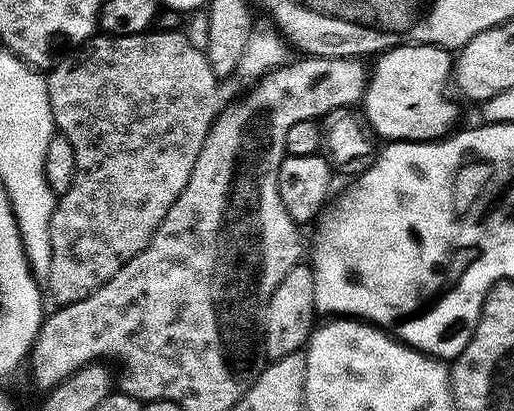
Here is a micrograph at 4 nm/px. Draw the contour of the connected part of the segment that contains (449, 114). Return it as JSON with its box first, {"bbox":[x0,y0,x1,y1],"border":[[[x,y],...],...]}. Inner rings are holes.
{"bbox":[361,43,459,143],"border":[[[424,43],[390,47],[372,63],[361,100],[362,118],[371,131],[380,135],[380,140],[429,143],[452,134],[459,111],[447,100],[453,66],[448,48]]]}

